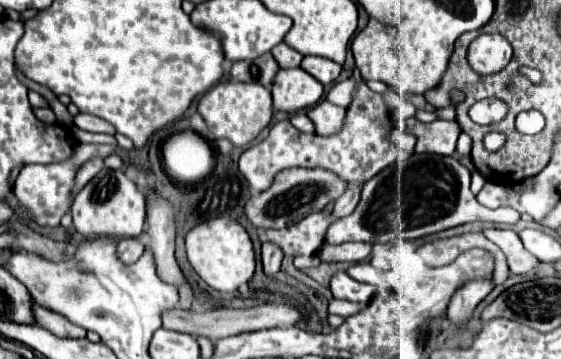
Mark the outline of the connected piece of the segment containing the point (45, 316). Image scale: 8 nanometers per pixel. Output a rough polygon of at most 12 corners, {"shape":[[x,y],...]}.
{"shape":[[33,301],[35,323],[59,337],[85,337],[83,327]]}

